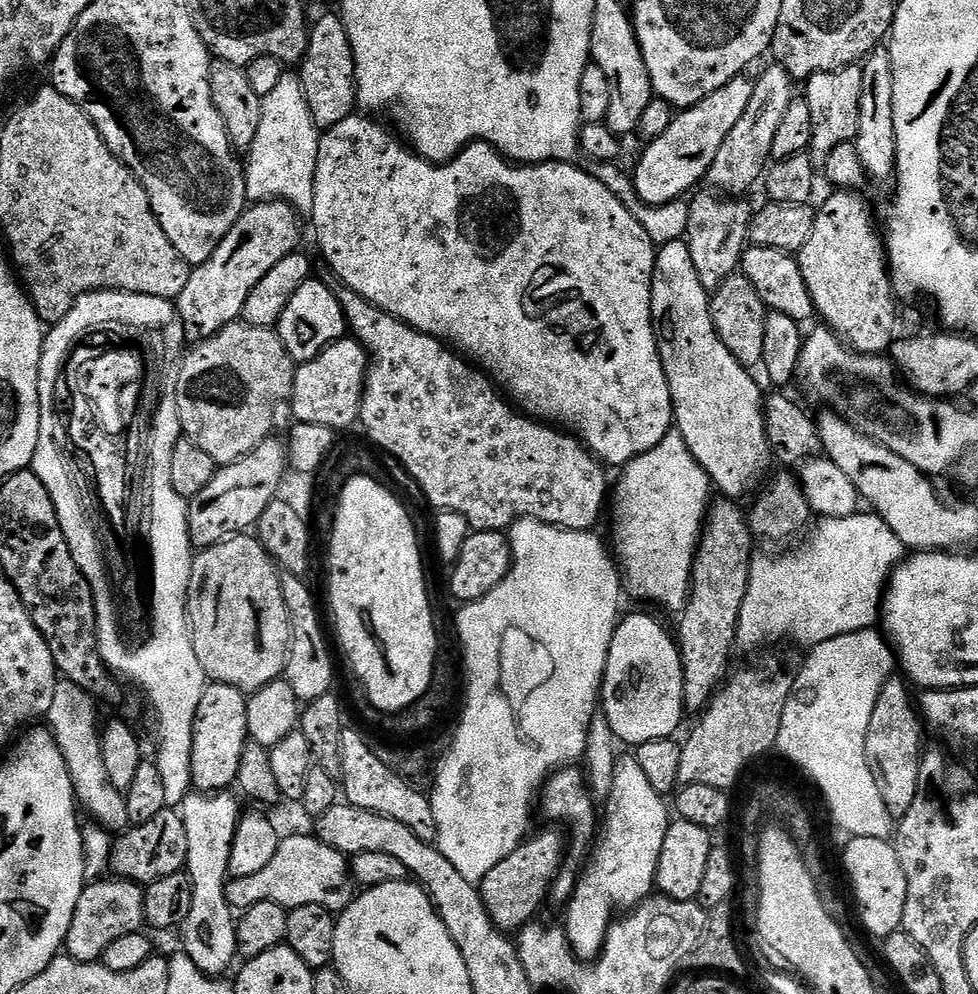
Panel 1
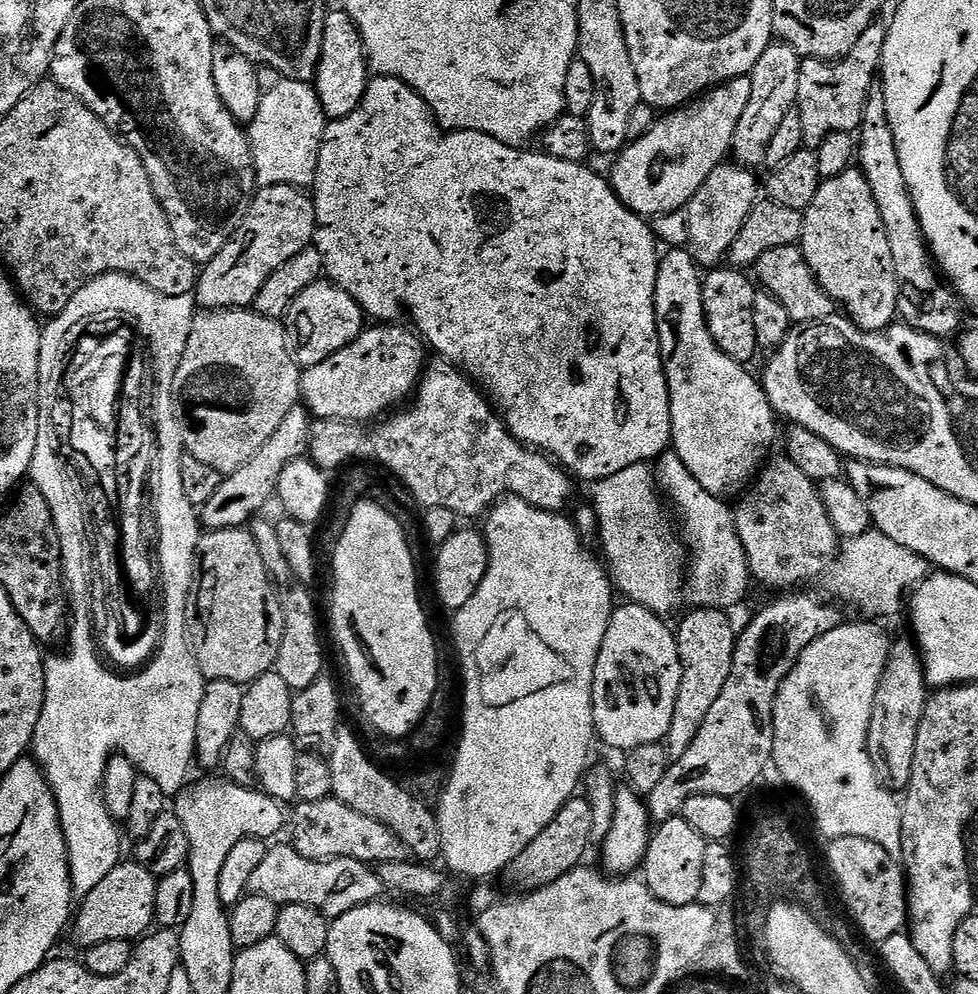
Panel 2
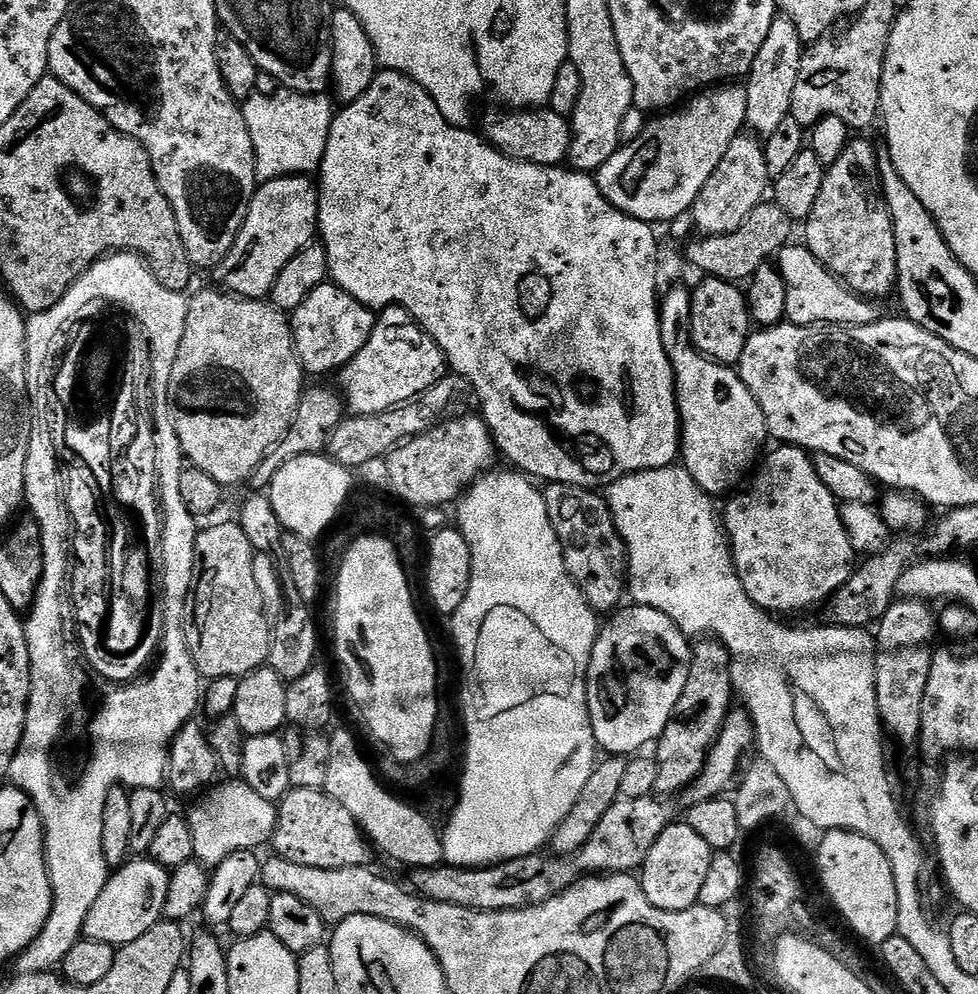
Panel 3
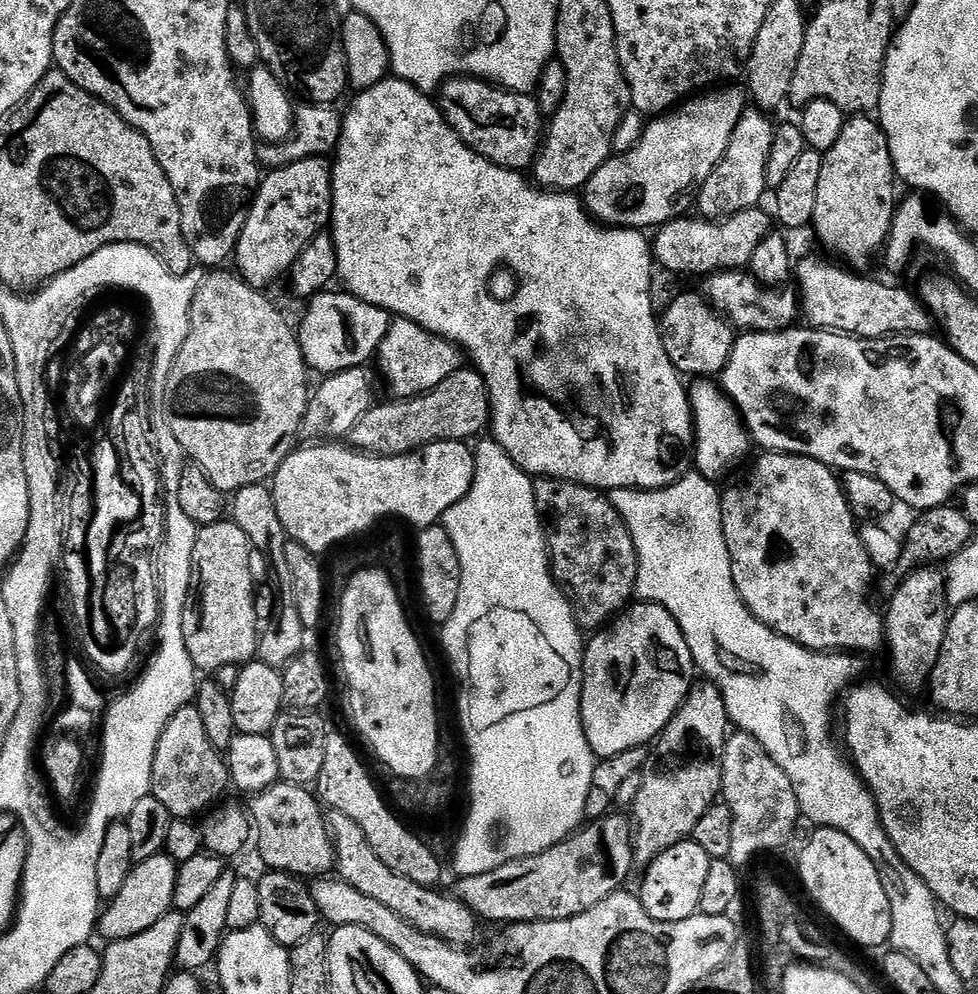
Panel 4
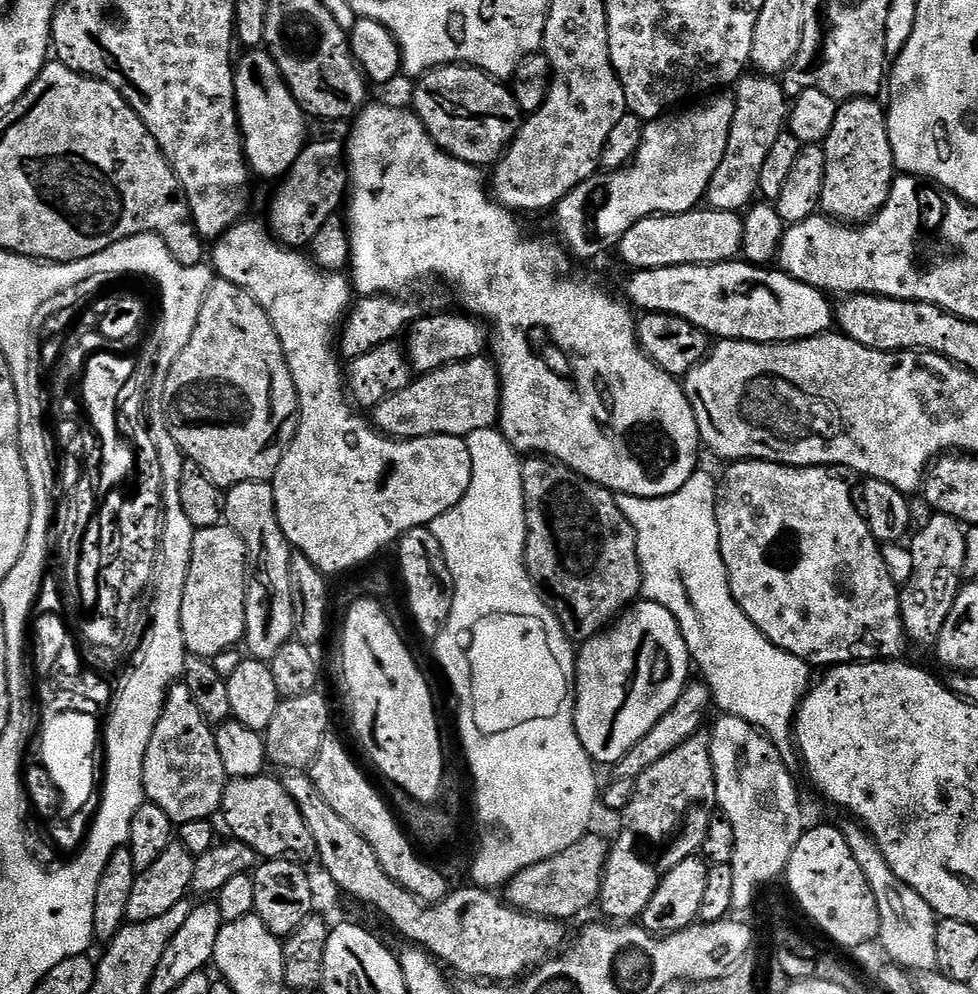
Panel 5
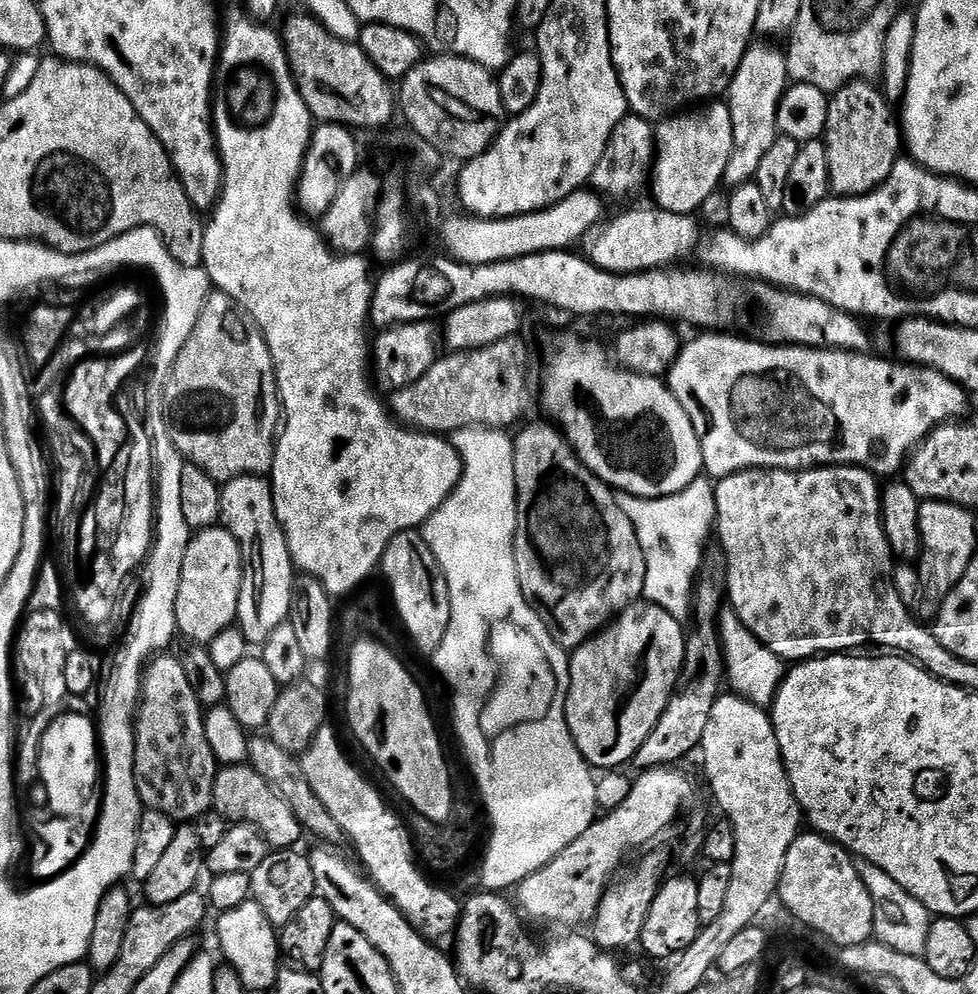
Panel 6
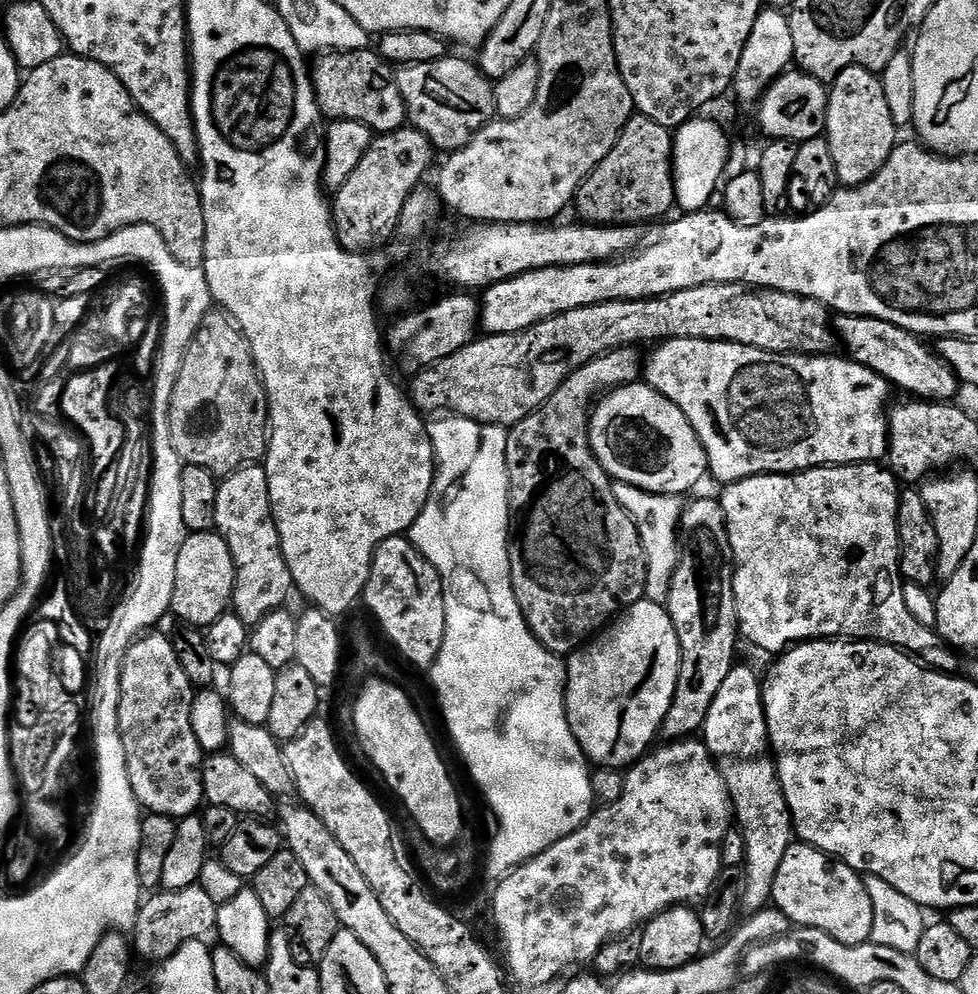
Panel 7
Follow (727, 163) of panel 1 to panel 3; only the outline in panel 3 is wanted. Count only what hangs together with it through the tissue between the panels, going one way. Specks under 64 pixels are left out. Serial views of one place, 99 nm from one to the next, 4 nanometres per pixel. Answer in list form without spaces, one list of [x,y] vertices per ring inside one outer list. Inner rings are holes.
[[[786,18],[775,20],[770,26],[770,34],[766,34],[766,42],[762,42],[762,50],[758,50],[758,58],[754,58],[751,72],[746,77],[748,93],[744,123],[757,137],[767,138],[792,114],[794,82],[798,82],[798,70],[803,57],[804,48],[794,22]]]

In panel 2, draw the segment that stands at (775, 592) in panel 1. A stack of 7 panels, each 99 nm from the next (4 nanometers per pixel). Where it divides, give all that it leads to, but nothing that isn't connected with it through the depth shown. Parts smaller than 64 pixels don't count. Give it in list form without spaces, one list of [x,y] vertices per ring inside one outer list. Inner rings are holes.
[[[875,530],[847,537],[838,548],[839,564],[840,585],[836,592],[846,603],[853,604],[864,618],[894,615],[903,604],[905,607],[909,593],[930,575],[927,560],[914,554],[914,550],[906,550],[906,546],[898,546],[894,538],[886,538],[886,534]]]

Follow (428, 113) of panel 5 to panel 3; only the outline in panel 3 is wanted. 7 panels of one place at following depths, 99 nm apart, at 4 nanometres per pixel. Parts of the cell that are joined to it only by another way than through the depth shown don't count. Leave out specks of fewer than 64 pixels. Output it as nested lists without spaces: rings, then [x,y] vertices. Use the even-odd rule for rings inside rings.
[[[547,106],[527,110],[496,110],[484,120],[482,135],[498,151],[515,160],[551,168],[563,165],[568,159],[568,143],[572,141],[569,117],[554,114]]]

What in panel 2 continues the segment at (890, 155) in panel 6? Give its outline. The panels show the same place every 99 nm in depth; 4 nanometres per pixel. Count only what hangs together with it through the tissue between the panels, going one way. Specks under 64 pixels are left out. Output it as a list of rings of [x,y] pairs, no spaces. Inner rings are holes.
[[[850,166],[837,176],[829,176],[814,194],[814,202],[805,208],[804,229],[798,247],[806,258],[818,286],[830,294],[842,309],[843,315],[853,320],[859,328],[867,332],[881,332],[889,328],[897,319],[898,278],[894,274],[894,254],[890,254],[890,241],[886,238],[886,226],[882,226],[882,214],[878,214],[878,202],[870,190],[859,167]]]

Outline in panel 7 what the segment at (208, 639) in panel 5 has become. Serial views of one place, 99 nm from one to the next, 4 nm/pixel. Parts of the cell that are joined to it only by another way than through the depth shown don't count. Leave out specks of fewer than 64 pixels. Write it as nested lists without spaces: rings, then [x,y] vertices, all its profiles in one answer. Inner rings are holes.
[[[215,530],[193,532],[185,538],[178,550],[171,615],[177,616],[185,625],[206,630],[231,609],[235,585],[234,558],[230,554],[230,546],[226,546],[220,533]]]

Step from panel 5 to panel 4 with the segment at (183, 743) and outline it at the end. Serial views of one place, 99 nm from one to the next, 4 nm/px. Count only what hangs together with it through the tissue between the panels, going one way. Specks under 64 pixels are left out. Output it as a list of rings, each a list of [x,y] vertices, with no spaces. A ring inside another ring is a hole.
[[[194,706],[178,709],[166,722],[166,730],[158,738],[158,750],[154,750],[151,796],[158,798],[175,819],[192,820],[207,813],[229,788],[228,765],[221,749],[210,742],[202,714]]]

